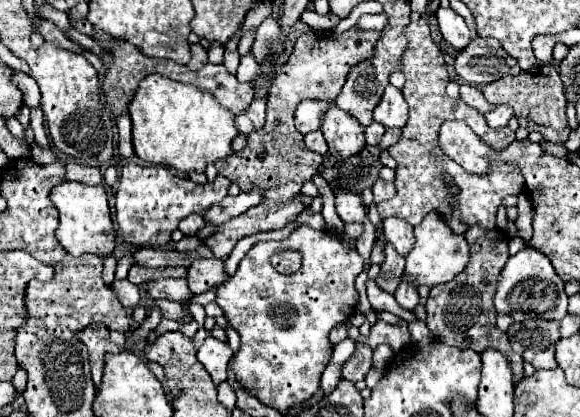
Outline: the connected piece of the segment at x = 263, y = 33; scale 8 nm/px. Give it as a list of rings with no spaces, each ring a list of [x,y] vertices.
[[[267,18],[263,20],[263,24],[257,28],[257,36],[255,36],[255,44],[253,44],[253,56],[259,60],[265,60],[265,56],[279,56],[283,52],[279,44],[279,24],[275,18]]]

